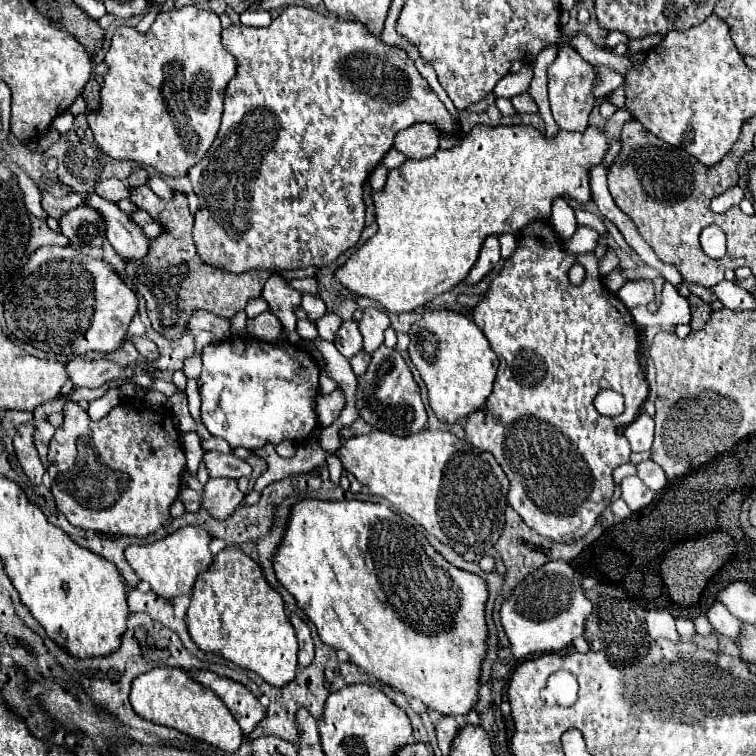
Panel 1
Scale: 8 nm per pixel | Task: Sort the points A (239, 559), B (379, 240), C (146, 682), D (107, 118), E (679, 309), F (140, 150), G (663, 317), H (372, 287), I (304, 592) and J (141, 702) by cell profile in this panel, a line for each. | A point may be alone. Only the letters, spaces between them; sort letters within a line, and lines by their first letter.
A
B H
C J
D F
E G
I

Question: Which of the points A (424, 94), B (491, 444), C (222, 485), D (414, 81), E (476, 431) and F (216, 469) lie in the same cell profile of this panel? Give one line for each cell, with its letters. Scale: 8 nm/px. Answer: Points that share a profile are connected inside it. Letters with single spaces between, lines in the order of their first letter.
A D
B E
C
F

